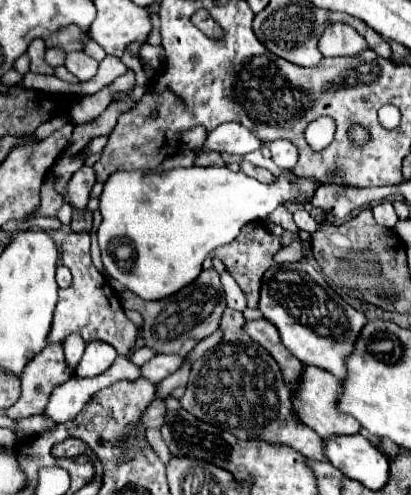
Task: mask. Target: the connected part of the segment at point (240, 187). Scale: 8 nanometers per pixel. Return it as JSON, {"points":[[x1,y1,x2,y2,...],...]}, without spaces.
{"points":[[176,167,170,171,116,171,104,183,100,195,100,213,102,223,98,227,98,243,102,251,102,261,114,279,126,285,132,293,142,299,162,299,184,285,192,283,200,271,202,261,210,255,212,249,230,243,238,237,244,223,264,221,280,203,308,199,316,191,314,179,296,179,296,185,290,185,288,179,278,177,276,183,264,185,246,173,230,171,228,167]]}

